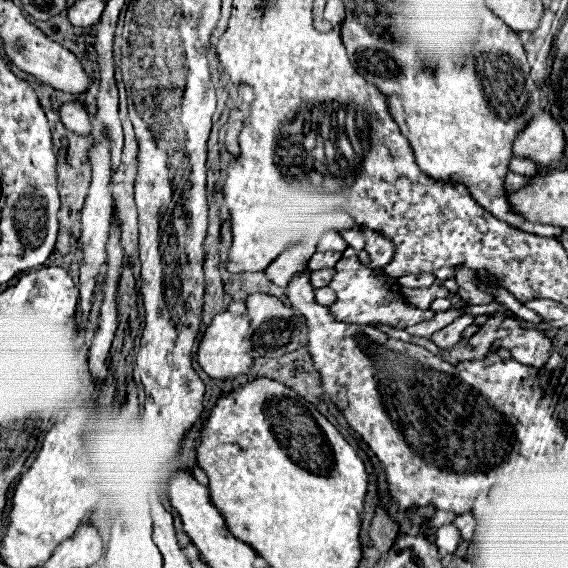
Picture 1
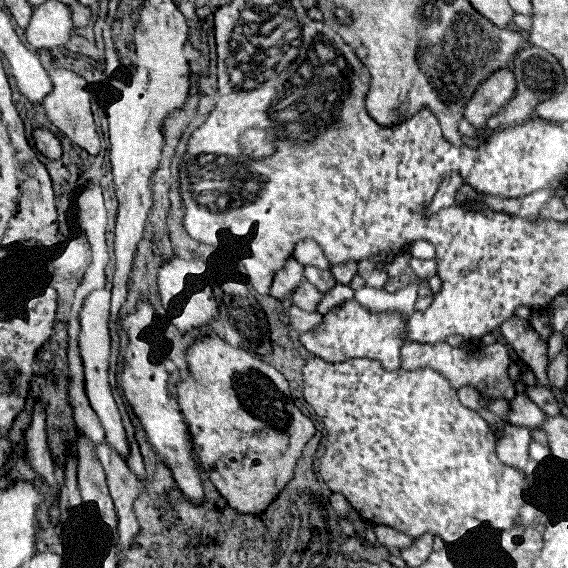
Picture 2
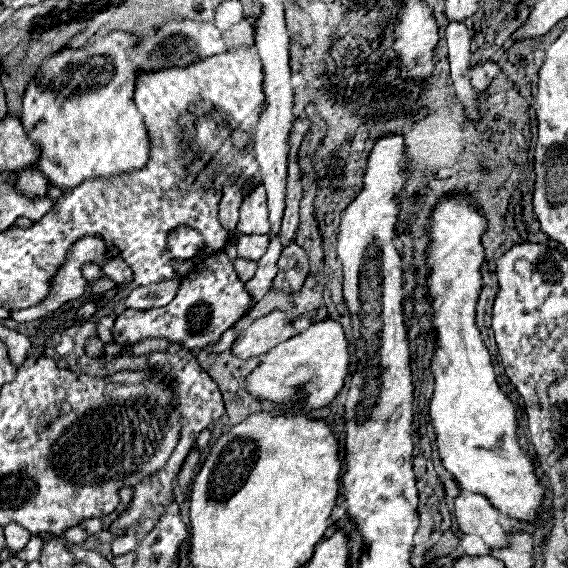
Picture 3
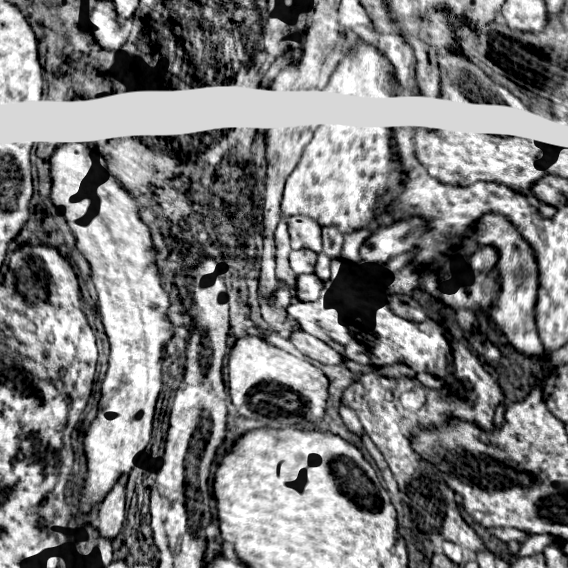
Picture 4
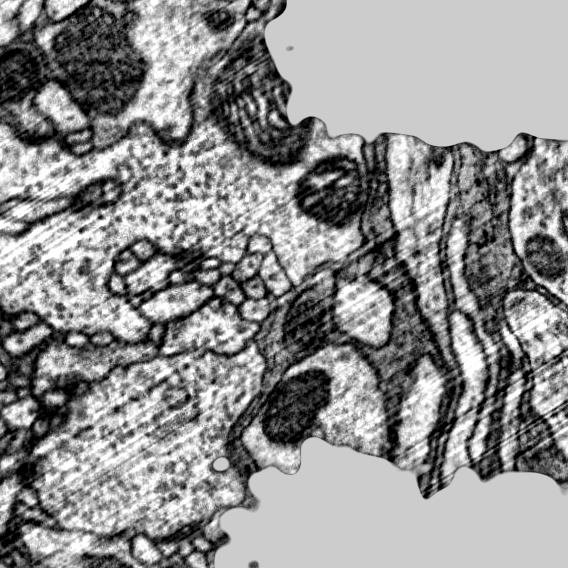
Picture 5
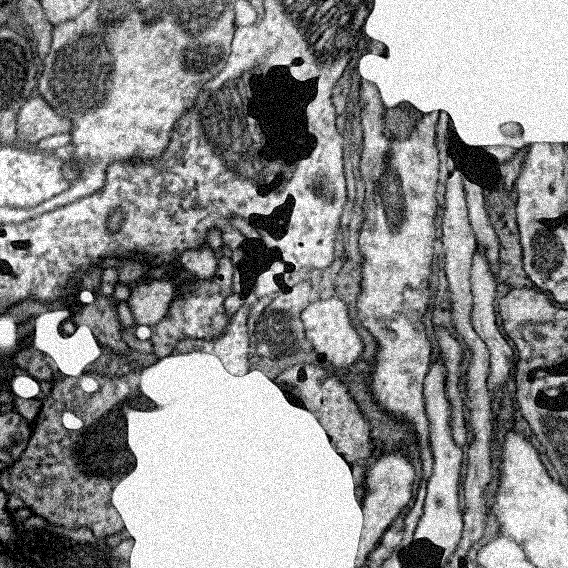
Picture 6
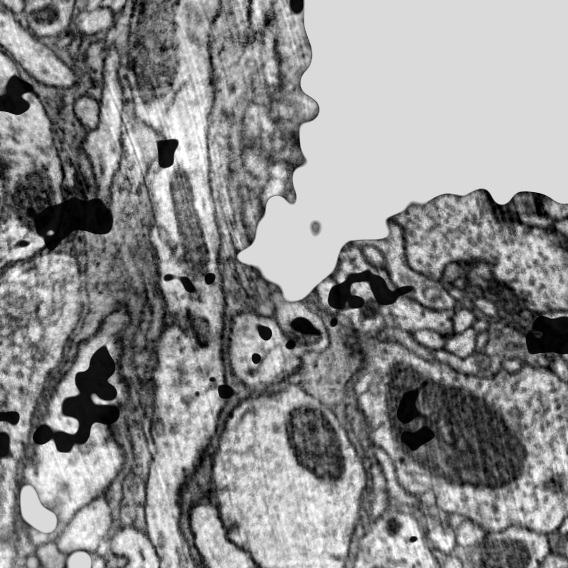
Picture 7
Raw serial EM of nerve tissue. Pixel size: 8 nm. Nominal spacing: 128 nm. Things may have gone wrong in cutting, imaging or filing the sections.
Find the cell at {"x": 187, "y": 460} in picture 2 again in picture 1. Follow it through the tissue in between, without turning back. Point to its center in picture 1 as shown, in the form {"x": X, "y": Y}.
{"x": 237, "y": 566}

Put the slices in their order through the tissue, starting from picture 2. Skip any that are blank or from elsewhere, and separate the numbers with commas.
2, 5, 6, 1, 7, 3, 4

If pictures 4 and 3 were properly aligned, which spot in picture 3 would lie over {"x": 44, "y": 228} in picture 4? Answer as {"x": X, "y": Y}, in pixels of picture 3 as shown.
{"x": 527, "y": 211}

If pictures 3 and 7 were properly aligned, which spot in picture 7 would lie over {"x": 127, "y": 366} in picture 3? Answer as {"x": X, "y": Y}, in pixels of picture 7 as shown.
{"x": 444, "y": 363}

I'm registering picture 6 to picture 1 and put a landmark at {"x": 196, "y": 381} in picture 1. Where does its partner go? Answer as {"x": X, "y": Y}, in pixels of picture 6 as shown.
{"x": 354, "y": 374}

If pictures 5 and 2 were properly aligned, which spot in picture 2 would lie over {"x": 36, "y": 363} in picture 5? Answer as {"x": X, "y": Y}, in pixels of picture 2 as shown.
{"x": 523, "y": 360}

